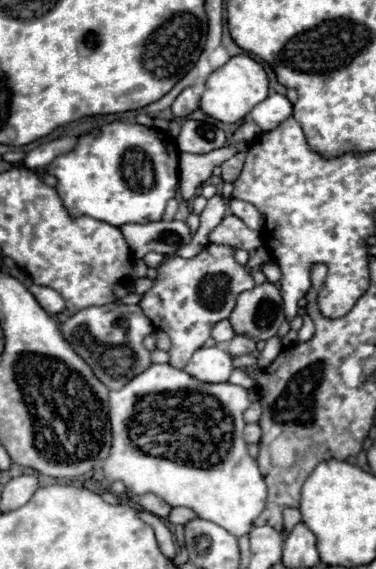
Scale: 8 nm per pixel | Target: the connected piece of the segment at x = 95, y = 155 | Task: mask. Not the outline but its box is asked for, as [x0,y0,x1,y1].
[46,122,178,228]

